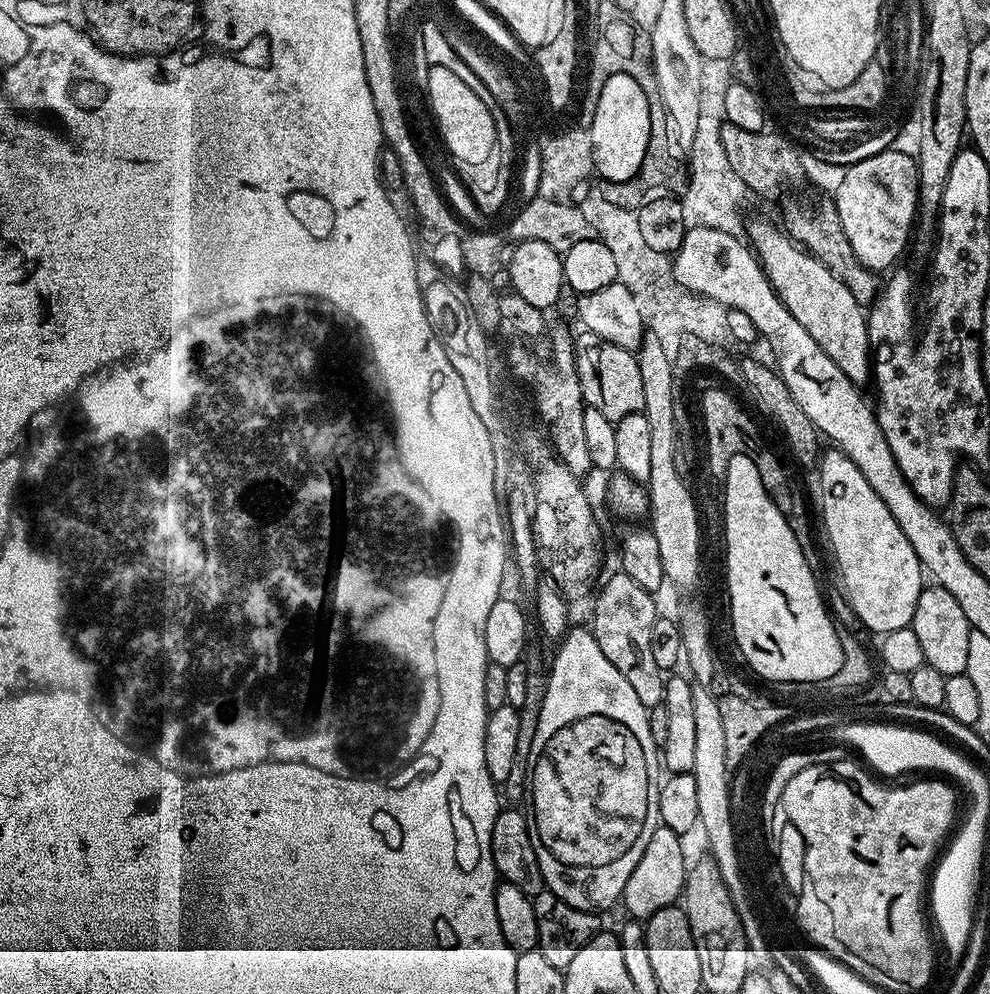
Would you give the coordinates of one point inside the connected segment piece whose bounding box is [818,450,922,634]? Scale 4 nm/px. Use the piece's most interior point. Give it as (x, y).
(881, 573)

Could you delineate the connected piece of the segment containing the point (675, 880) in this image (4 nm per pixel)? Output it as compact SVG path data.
M663 826L654 830L646 850L642 850L642 858L638 858L638 866L634 866L634 874L630 874L630 882L626 882L622 905L629 912L629 917L637 921L647 921L658 910L671 908L681 899L686 879L686 863L684 864L684 848L680 845L681 833Z

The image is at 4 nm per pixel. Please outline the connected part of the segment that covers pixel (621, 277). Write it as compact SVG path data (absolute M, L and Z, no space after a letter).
M596 194L592 198L579 201L579 208L588 220L592 221L593 229L598 233L613 255L617 265L617 281L626 285L635 292L641 292L648 284L660 278L668 278L672 270L672 264L665 253L660 253L646 246L643 239L636 238L636 234L628 234L626 230L636 230L639 228L637 211L628 209L622 212L622 207L614 206L602 194Z

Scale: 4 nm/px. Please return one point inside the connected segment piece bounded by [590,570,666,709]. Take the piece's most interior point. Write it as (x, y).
(623, 618)

